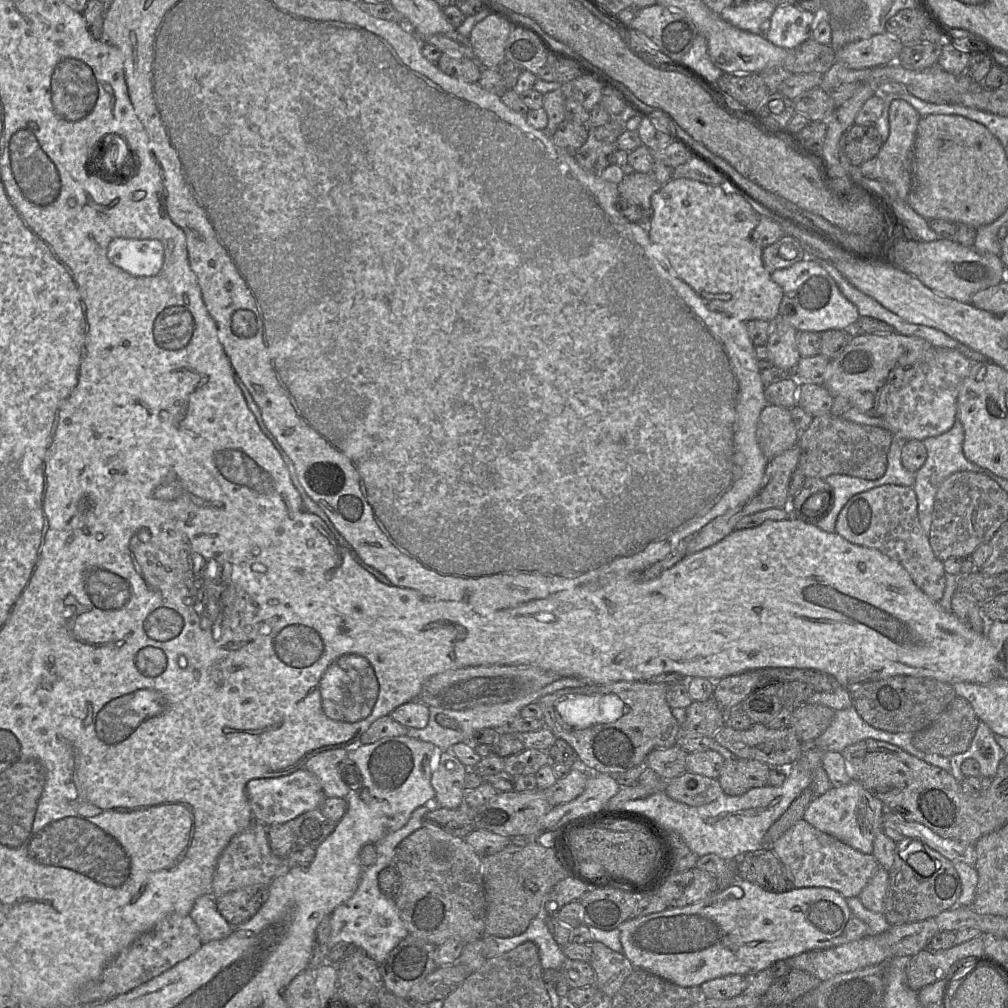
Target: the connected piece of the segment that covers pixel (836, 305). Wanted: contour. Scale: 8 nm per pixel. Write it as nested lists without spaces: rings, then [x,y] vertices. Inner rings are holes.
[[[805,259],[788,268],[775,270],[771,278],[783,290],[779,315],[798,332],[856,327],[860,318],[856,306],[841,293],[832,277],[815,261]]]

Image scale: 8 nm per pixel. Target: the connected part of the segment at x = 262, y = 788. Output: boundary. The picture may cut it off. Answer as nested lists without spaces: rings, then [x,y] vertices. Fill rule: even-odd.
[[[306,769],[280,777],[252,779],[246,784],[246,794],[254,821],[266,827],[287,823],[307,811],[319,809],[327,798],[319,779]]]

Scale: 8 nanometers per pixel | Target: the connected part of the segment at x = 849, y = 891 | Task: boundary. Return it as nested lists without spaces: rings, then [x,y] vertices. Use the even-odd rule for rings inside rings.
[[[800,819],[769,847],[789,872],[794,888],[827,887],[844,898],[858,897],[880,867],[872,854],[864,854]]]

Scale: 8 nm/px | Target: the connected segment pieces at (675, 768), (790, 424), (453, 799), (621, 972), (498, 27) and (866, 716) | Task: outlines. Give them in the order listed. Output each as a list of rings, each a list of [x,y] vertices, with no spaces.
[[[677,744],[667,749],[653,750],[644,764],[651,768],[663,781],[669,781],[686,772],[688,753]]]
[[[767,404],[759,417],[756,438],[768,461],[797,445],[799,432],[790,409]]]
[[[451,751],[443,752],[439,763],[431,776],[431,785],[435,791],[434,805],[439,807],[456,809],[464,803],[463,781],[468,772],[464,766]]]
[[[593,941],[591,947],[590,964],[596,974],[595,987],[613,998],[634,966],[623,952],[616,952],[603,943]]]
[[[487,15],[472,29],[468,41],[482,68],[498,68],[505,60],[506,43],[512,28],[502,18]]]
[[[893,676],[883,680],[869,680],[847,687],[860,717],[870,726],[891,732],[916,733],[929,726],[956,697],[953,685],[929,677]]]

